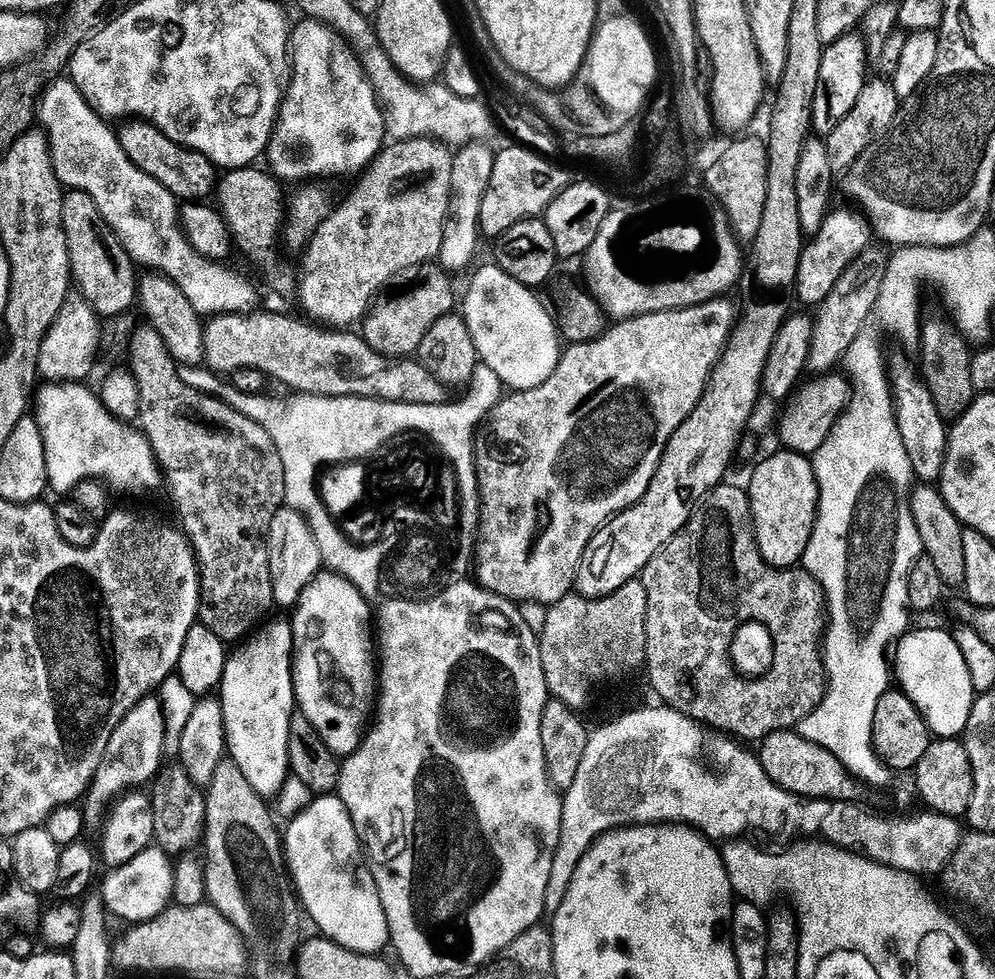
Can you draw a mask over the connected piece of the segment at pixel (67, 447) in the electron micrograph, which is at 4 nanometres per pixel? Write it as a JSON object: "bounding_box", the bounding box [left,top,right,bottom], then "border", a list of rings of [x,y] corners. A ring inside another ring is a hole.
{"bounding_box":[34,382,162,494],"border":[[[48,382],[35,393],[34,417],[39,424],[51,491],[71,493],[84,480],[102,480],[116,494],[152,492],[159,484],[161,487],[162,469],[143,431],[112,416],[88,386],[84,382]]]}

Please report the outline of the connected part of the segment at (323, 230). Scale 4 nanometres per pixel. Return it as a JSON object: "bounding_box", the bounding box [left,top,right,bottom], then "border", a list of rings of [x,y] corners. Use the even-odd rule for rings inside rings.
{"bounding_box":[298,140,453,330],"border":[[[402,140],[389,143],[387,147],[381,151],[380,155],[372,161],[370,167],[360,178],[362,179],[360,185],[357,186],[356,190],[341,205],[339,203],[333,209],[326,222],[322,224],[317,230],[316,235],[312,237],[306,249],[306,255],[308,255],[308,257],[304,260],[304,276],[302,272],[298,280],[298,297],[300,296],[300,304],[304,307],[305,314],[303,313],[303,315],[307,317],[309,321],[315,322],[320,326],[327,326],[332,330],[351,329],[353,326],[359,325],[361,321],[368,316],[374,307],[374,301],[381,295],[379,292],[382,291],[395,276],[400,276],[403,272],[408,272],[411,268],[416,268],[419,264],[426,263],[427,260],[435,261],[437,257],[439,257],[440,251],[442,250],[444,227],[448,222],[449,208],[451,206],[453,157],[453,149],[449,147],[449,145],[440,143],[438,140]]]}

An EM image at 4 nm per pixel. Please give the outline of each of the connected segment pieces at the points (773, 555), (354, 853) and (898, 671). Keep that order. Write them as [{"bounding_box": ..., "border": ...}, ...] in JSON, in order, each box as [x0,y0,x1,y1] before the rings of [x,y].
[{"bounding_box":[746,451,820,569],"border":[[[779,451],[755,465],[757,468],[752,472],[752,481],[746,484],[746,491],[762,558],[771,568],[795,569],[803,561],[806,546],[814,534],[816,515],[820,513],[820,487],[809,457]]]},{"bounding_box":[282,795,390,955],"border":[[[317,795],[307,809],[287,821],[282,832],[282,847],[286,867],[298,889],[303,911],[307,919],[309,916],[321,928],[319,931],[325,937],[362,955],[380,954],[384,952],[384,947],[386,949],[389,947],[390,937],[386,914],[382,910],[382,902],[379,894],[376,893],[376,886],[372,883],[371,871],[360,872],[362,845],[339,795]]]},{"bounding_box":[894,628,978,740],"border":[[[940,628],[909,631],[895,647],[894,676],[900,679],[899,691],[905,692],[910,702],[918,706],[933,737],[942,740],[963,737],[978,694],[970,682],[966,658],[962,658],[962,650],[958,650],[958,642],[951,631],[943,632]]]}]

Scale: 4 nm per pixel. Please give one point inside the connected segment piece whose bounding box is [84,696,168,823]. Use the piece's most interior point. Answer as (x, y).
(134, 754)

